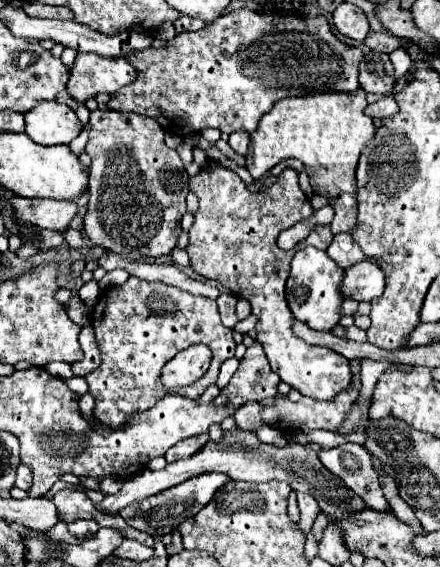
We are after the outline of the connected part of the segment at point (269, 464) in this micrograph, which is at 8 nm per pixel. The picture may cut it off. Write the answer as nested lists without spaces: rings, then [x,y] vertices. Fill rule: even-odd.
[[[235,427],[233,431],[225,431],[219,441],[207,441],[203,449],[199,449],[195,455],[169,463],[161,471],[143,469],[139,475],[125,481],[119,493],[107,495],[95,507],[105,513],[119,513],[123,507],[127,507],[133,501],[149,499],[169,487],[175,487],[203,473],[225,473],[235,481],[257,481],[257,483],[259,481],[285,481],[291,485],[293,491],[311,493],[317,499],[321,511],[333,517],[347,517],[355,511],[365,509],[365,503],[351,489],[347,489],[345,483],[341,483],[331,471],[323,467],[323,463],[317,457],[317,451],[313,451],[309,445],[299,445],[299,443],[287,443],[283,447],[267,445],[267,443],[261,443],[253,431],[239,431],[239,427]]]

